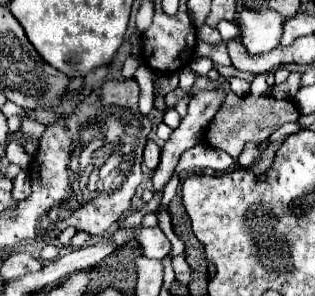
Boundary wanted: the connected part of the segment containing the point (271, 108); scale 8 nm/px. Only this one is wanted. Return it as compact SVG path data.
M197 76L195 80L195 86L193 86L193 92L199 92L199 90L207 90L207 88L223 88L227 92L225 96L225 102L223 106L219 108L219 112L215 114L215 118L211 120L211 124L207 126L207 132L205 132L205 138L207 142L213 146L213 148L219 148L219 150L225 150L227 154L231 154L233 158L237 158L245 144L247 142L253 142L253 144L263 144L267 142L267 138L279 128L283 126L285 122L295 122L299 118L299 110L295 106L295 102L291 98L273 98L273 96L237 96L229 90L229 84L225 78L219 78L219 80L209 80L205 76Z

